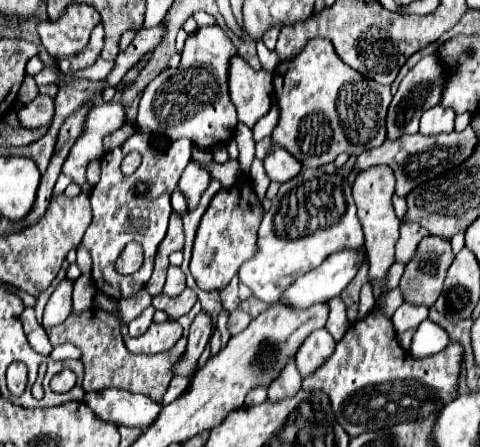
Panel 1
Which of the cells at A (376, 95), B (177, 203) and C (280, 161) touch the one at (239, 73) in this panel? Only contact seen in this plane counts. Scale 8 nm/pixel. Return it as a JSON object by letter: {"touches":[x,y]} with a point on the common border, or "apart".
{"A":{"touches":[272,87]},"B":"apart","C":"apart"}

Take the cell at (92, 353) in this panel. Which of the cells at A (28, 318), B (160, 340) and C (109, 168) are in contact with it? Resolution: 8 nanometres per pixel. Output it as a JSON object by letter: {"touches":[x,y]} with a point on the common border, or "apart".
{"A":{"touches":[48,338]},"B":{"touches":[142,353]},"C":{"touches":[132,295]}}

